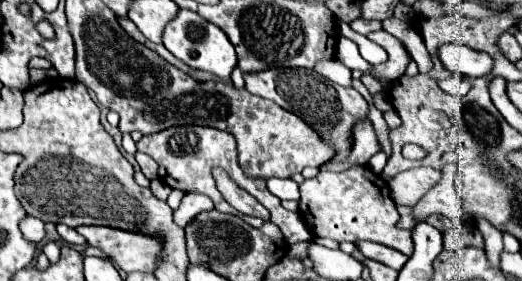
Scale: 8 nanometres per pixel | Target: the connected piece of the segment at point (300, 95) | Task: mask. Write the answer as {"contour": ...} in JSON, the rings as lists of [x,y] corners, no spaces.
{"contour":[[[269,68],[261,72],[245,72],[243,80],[249,92],[261,98],[269,98],[281,108],[297,114],[309,126],[313,126],[325,140],[329,140],[337,148],[337,156],[331,162],[339,162],[349,156],[349,136],[353,134],[353,124],[357,118],[367,116],[367,102],[357,90],[333,84],[313,70],[283,70],[279,78],[279,68]]]}

